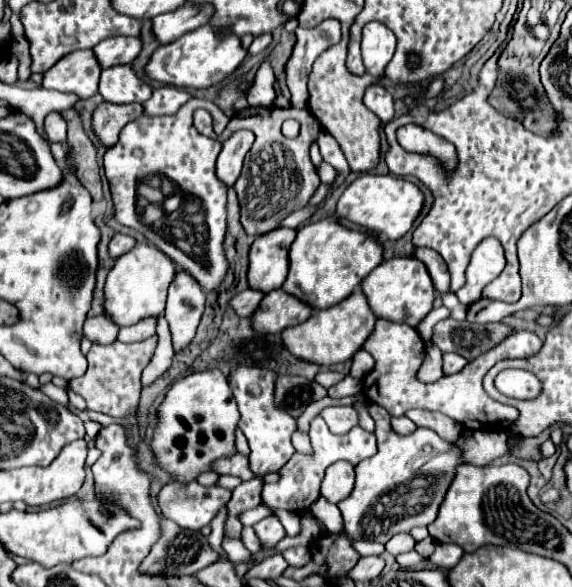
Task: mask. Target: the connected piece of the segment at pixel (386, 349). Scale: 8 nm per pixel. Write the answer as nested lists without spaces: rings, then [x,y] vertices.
[[[379,319],[375,323],[373,333],[367,337],[363,343],[363,349],[373,355],[375,367],[369,375],[363,379],[363,391],[367,399],[383,409],[391,417],[401,417],[409,409],[427,409],[427,411],[439,411],[457,423],[461,423],[467,429],[509,429],[517,417],[519,411],[509,405],[501,405],[493,401],[485,389],[483,389],[483,377],[487,371],[503,359],[515,359],[515,357],[531,357],[539,353],[541,349],[541,339],[535,333],[529,331],[517,331],[511,339],[505,339],[491,351],[479,355],[477,359],[469,361],[459,373],[455,375],[443,375],[443,379],[435,383],[419,383],[417,381],[417,371],[425,357],[425,343],[417,335],[416,329],[409,327],[407,323],[391,323],[385,319]]]

